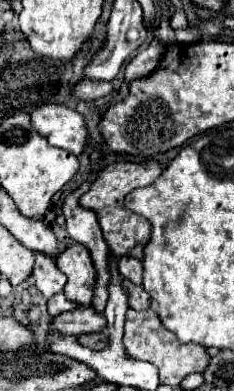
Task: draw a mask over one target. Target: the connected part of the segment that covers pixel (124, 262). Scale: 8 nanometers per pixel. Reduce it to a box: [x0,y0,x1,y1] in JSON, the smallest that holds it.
[118,258,142,284]

